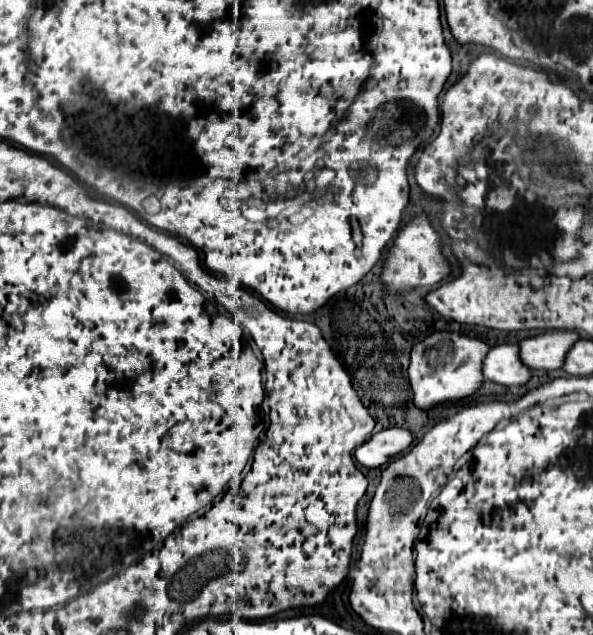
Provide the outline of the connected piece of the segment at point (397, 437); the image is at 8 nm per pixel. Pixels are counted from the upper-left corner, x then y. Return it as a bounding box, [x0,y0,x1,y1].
[356,428,412,468]

